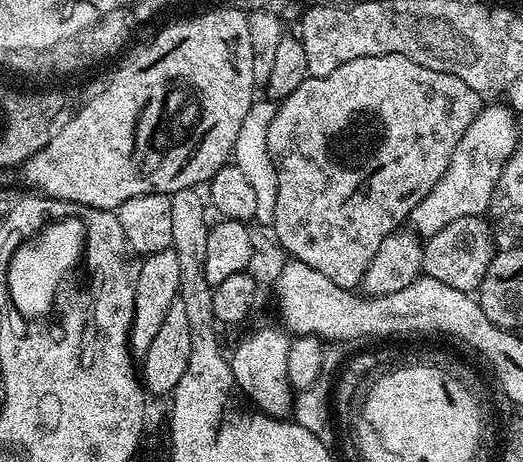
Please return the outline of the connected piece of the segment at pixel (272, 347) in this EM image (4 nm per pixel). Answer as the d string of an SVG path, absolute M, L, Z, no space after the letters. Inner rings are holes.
M278 325L263 326L239 342L235 351L230 351L229 361L235 377L235 386L251 397L256 411L271 418L286 419L293 410L293 389L286 375L286 356L292 339Z

